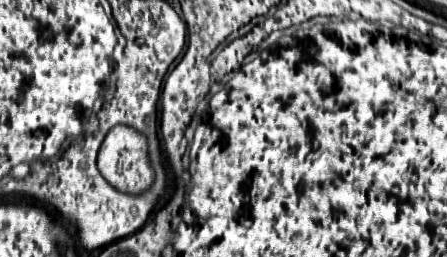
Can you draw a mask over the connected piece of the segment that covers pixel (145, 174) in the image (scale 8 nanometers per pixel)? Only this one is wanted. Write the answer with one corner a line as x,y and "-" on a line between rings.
116,125
104,137
98,151
98,169
102,177
118,191
128,195
142,195
154,183
154,169
148,157
148,141
146,135
125,125

